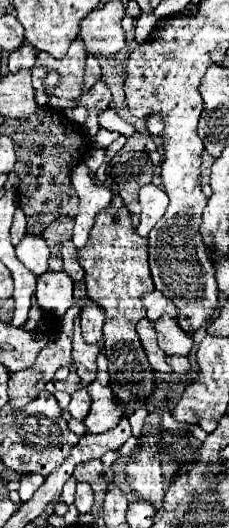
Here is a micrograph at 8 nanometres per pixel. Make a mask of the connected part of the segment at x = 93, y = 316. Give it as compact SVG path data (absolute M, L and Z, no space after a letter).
M86 300L86 306L80 312L80 320L82 320L82 334L86 338L86 342L94 344L98 340L102 340L102 326L104 326L104 310L94 302L94 300Z

